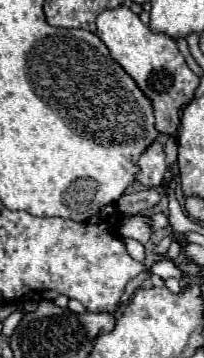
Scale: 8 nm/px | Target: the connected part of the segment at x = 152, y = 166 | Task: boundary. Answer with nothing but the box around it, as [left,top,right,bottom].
[137,141,171,187]

